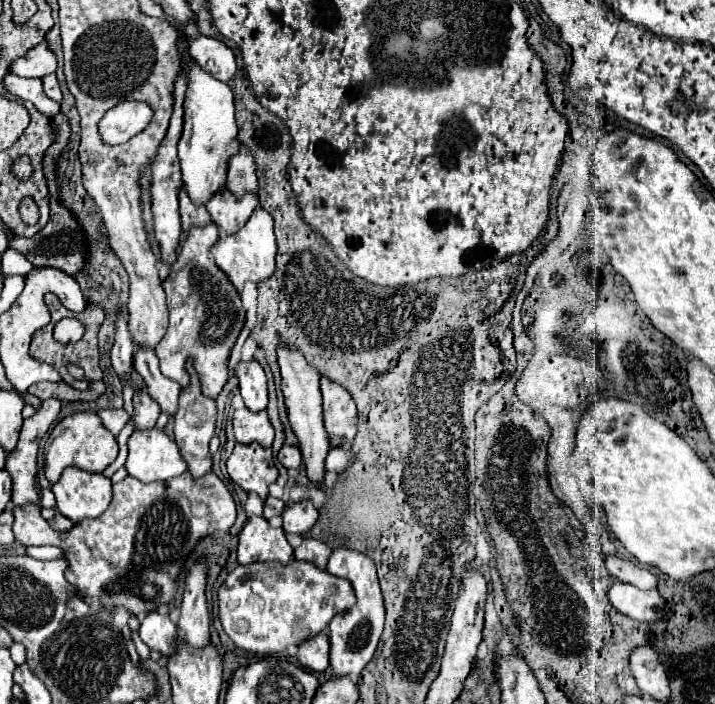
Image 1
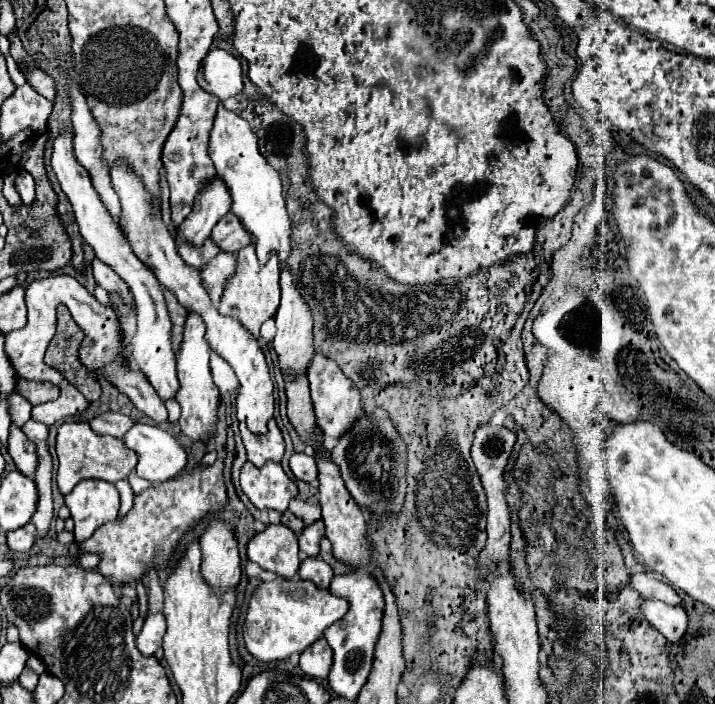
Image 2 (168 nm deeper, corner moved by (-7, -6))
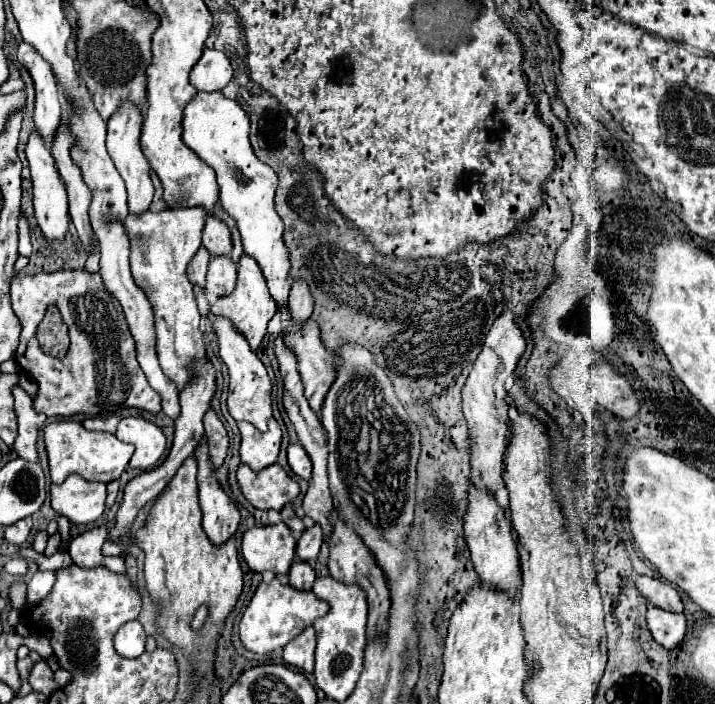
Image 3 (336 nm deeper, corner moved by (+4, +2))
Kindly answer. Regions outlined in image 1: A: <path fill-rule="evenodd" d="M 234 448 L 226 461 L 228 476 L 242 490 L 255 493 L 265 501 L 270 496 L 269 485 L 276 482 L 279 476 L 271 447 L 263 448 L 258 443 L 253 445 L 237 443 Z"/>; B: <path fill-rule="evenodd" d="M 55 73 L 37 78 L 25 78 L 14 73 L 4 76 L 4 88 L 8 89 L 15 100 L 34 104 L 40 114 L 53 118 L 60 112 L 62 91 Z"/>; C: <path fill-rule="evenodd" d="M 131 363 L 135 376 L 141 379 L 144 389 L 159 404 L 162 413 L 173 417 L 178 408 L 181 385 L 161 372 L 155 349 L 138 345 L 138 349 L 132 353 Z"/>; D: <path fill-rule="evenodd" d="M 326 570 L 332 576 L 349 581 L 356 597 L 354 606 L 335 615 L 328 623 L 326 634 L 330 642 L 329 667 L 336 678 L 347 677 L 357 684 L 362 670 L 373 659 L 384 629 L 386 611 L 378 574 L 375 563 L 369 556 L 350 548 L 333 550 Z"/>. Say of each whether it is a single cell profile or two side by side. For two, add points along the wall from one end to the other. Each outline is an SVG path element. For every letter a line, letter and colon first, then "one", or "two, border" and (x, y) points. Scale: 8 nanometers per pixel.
A: one
B: two, border (40, 77), (43, 91), (59, 103)
C: one
D: one

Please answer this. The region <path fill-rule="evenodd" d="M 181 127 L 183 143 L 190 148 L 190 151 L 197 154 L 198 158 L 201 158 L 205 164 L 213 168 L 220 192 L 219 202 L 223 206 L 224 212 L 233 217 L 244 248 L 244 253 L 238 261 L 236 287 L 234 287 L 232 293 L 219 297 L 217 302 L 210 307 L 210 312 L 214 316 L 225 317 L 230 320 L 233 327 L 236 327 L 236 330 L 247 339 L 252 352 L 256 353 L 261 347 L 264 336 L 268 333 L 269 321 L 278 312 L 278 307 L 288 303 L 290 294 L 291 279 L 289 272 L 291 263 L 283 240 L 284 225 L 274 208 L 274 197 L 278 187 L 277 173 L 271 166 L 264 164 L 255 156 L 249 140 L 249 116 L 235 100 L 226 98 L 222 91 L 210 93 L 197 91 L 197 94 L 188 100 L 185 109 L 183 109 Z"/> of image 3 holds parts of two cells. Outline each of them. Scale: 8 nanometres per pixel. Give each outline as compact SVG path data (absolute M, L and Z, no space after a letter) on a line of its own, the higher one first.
M197 91L191 99L188 100L185 109L183 109L183 121L181 122L183 143L197 154L205 164L213 168L216 174L216 181L218 191L220 192L219 202L223 206L224 212L232 216L234 223L242 239L242 246L244 254L249 256L257 262L261 273L265 277L265 281L270 295L278 307L288 303L288 296L290 294L290 268L291 263L289 254L284 244L283 222L275 211L274 197L276 188L278 187L277 173L269 166L261 162L254 154L253 147L250 144L250 120L245 110L231 98L226 98L222 91L203 92Z
M243 253L240 261L238 261L236 287L234 287L232 293L219 297L217 302L210 307L210 312L214 316L225 317L230 320L233 327L236 327L236 330L247 339L253 353L260 349L264 336L268 333L269 321L278 312L278 305L272 299L265 277L261 273L261 268L253 258Z

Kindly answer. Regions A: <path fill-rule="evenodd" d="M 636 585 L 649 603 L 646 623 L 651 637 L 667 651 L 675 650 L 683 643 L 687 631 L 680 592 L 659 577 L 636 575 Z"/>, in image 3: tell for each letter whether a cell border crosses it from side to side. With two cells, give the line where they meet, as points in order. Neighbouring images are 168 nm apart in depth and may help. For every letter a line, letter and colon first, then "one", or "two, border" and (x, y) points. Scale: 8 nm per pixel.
A: two, border (649, 604), (668, 611), (681, 613)

